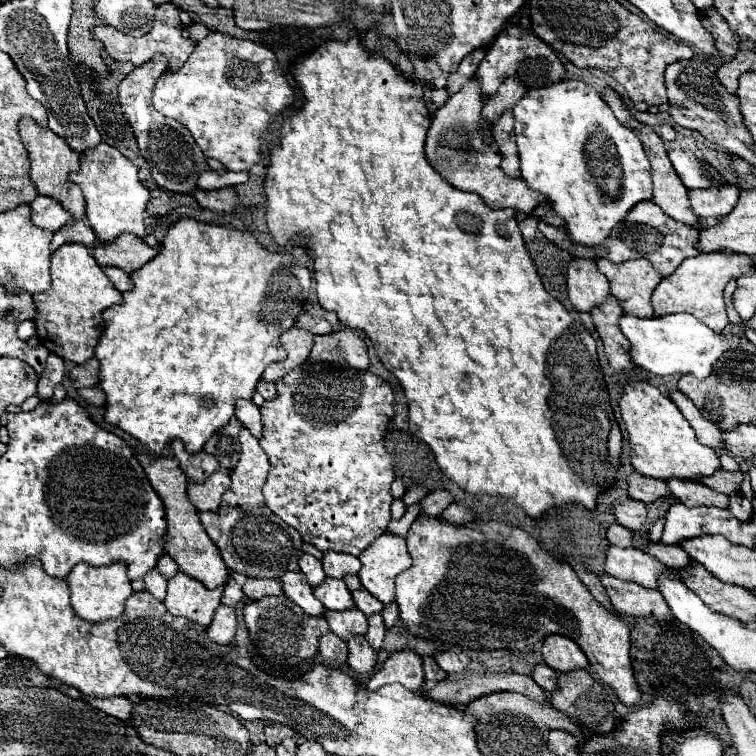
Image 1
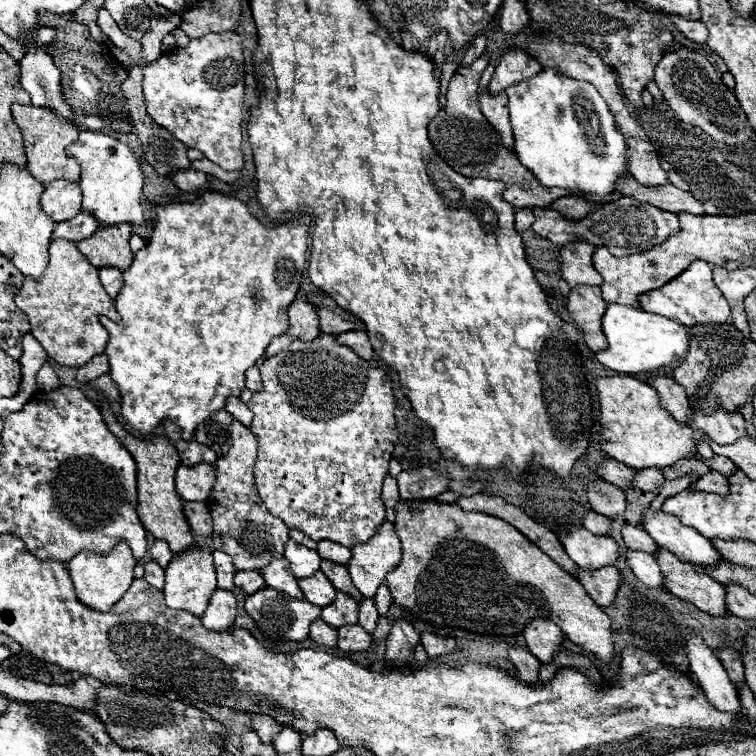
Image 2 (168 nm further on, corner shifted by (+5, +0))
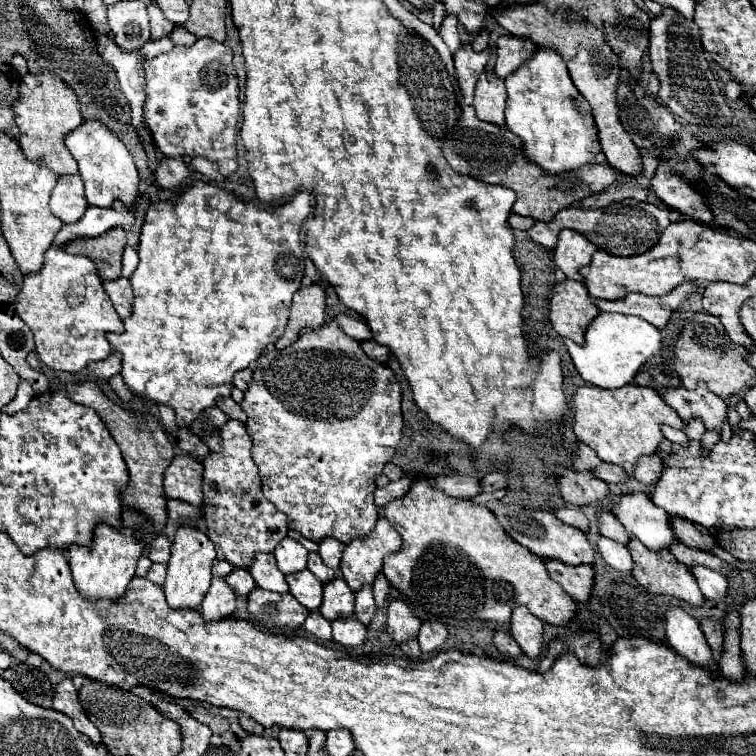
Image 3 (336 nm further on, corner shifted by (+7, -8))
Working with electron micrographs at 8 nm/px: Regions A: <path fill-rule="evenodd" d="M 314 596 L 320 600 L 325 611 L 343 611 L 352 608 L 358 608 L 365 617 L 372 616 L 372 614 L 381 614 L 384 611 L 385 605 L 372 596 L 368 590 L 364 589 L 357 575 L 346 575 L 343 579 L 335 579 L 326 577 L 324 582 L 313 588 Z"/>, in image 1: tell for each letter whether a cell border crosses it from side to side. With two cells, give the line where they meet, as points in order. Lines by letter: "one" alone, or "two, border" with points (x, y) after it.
A: two, border (343, 579), (342, 581), (351, 593), (355, 606)

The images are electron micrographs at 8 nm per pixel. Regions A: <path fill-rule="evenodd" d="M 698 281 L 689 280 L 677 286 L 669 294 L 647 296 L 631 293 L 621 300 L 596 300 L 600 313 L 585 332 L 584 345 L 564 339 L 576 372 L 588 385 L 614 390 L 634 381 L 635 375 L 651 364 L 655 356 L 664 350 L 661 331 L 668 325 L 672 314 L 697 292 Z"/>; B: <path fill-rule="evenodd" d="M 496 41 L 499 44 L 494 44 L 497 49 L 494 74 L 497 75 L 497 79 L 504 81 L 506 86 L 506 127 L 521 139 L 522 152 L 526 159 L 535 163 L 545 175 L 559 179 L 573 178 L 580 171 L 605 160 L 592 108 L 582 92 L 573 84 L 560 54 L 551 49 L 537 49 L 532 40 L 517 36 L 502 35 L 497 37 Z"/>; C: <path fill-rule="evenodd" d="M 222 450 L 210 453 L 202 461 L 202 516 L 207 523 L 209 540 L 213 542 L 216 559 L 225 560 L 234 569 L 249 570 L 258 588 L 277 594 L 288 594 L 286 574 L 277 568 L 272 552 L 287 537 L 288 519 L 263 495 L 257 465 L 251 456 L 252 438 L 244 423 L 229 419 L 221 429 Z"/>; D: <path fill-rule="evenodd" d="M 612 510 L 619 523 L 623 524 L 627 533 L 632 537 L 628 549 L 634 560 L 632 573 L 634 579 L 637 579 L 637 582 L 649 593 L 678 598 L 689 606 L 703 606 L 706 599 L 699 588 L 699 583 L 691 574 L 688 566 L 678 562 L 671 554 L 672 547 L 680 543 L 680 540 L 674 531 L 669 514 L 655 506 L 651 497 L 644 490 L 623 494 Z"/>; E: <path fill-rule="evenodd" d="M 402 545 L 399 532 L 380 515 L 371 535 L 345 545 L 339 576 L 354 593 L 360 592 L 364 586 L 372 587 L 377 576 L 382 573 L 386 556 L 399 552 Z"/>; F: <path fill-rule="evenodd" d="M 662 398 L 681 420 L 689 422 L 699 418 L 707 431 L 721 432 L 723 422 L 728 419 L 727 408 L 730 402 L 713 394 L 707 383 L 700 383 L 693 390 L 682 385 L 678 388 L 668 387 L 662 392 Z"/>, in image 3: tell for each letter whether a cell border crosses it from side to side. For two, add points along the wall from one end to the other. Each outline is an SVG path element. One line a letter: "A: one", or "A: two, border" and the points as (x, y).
A: two, border (600, 312), (612, 311), (638, 315), (661, 330)
B: two, border (537, 49), (521, 67), (517, 68), (504, 81)
C: two, border (271, 553), (259, 551), (254, 556), (248, 569)
D: two, border (631, 536), (635, 535), (647, 547), (653, 550), (670, 550)
E: one
F: one

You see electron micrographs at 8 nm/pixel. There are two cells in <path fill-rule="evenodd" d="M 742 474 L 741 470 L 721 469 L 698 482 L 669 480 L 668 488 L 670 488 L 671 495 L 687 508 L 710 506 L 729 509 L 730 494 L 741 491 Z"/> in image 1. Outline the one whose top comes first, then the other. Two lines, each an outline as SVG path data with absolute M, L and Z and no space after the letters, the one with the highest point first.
M721 469L712 474L712 476L705 477L703 484L730 497L730 494L740 493L740 484L743 482L741 470L728 471Z
M669 480L671 495L687 508L710 506L729 509L729 497L703 484L703 481Z

